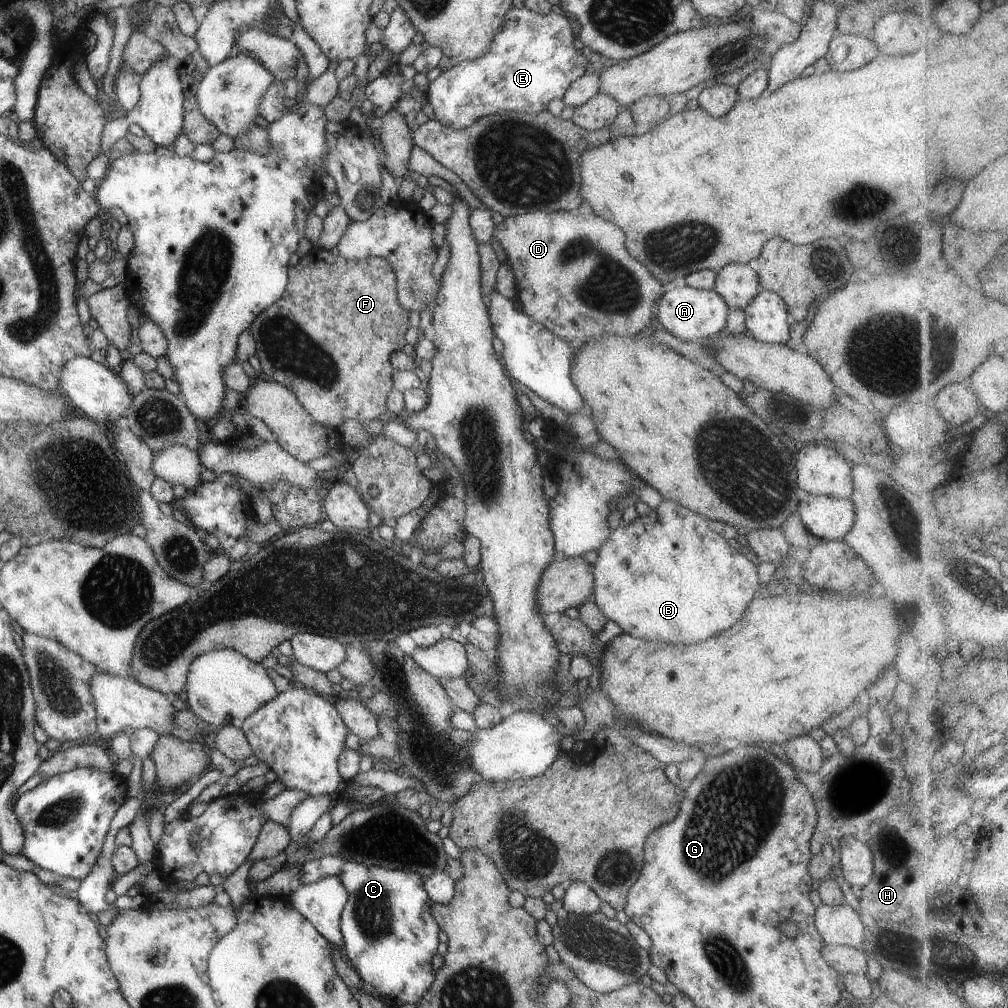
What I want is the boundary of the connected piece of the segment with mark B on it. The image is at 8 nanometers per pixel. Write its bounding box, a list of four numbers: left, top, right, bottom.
[593,499,761,644]

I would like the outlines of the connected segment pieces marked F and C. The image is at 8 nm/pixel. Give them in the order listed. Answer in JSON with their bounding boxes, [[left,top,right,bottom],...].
[[250,247,411,428],[298,855,443,1006]]

